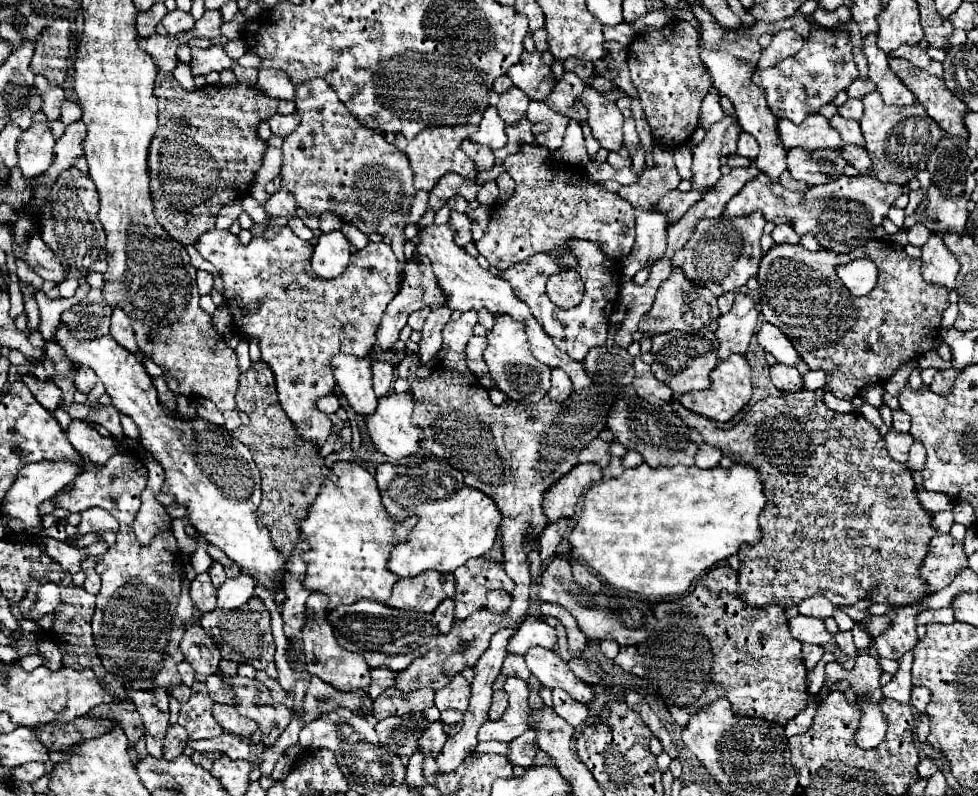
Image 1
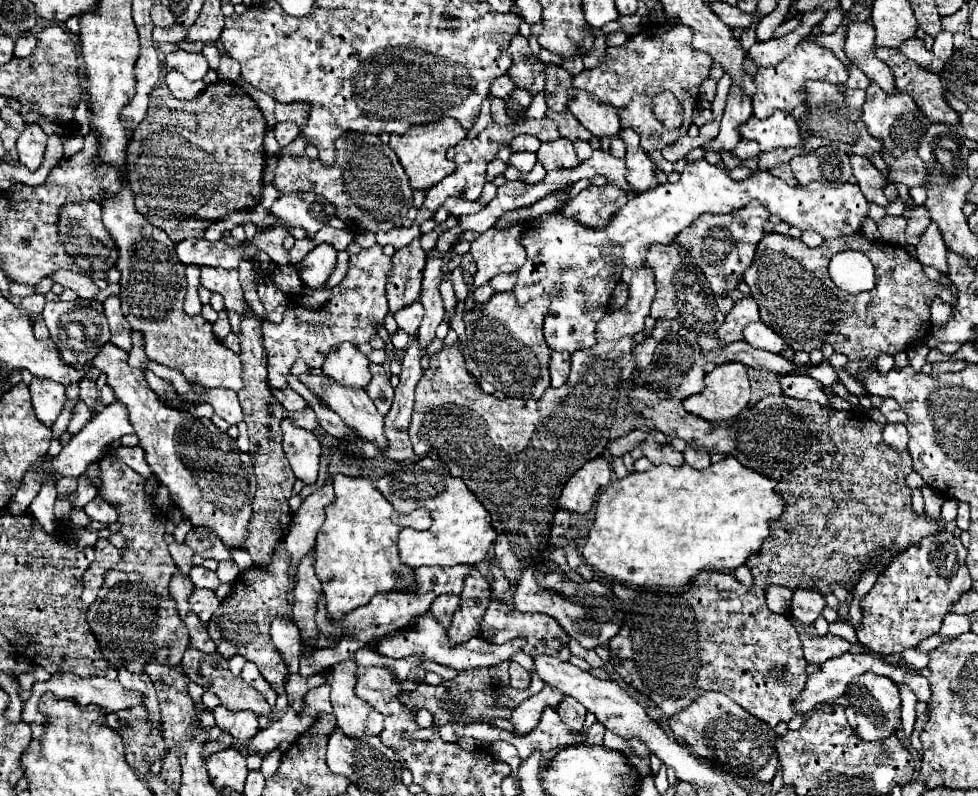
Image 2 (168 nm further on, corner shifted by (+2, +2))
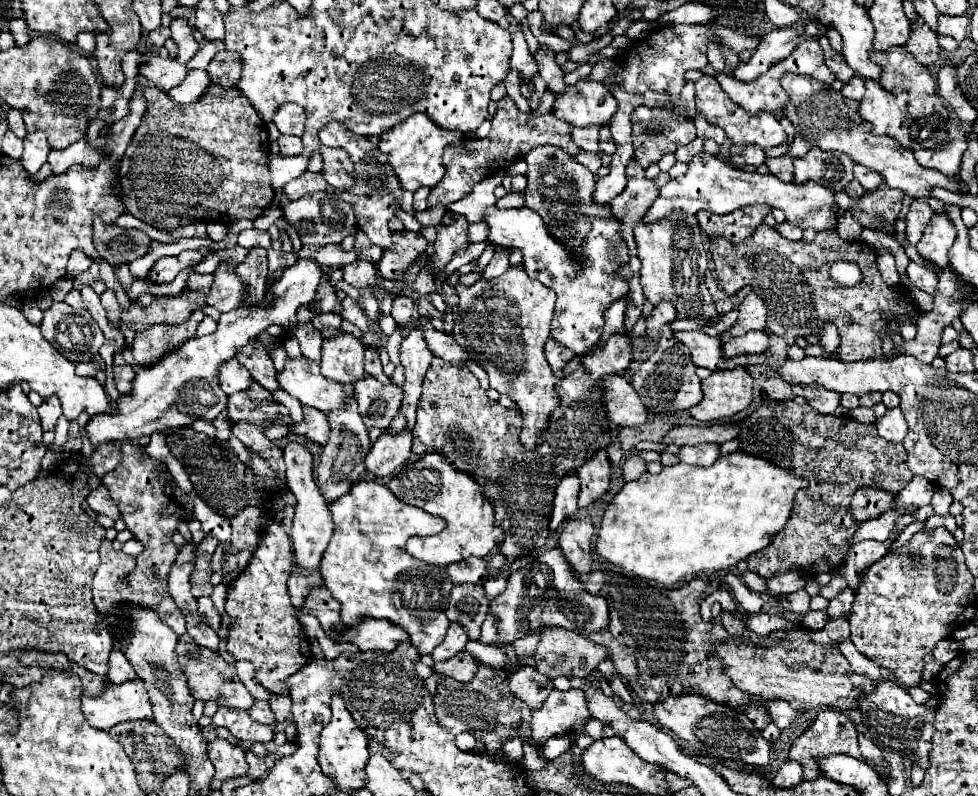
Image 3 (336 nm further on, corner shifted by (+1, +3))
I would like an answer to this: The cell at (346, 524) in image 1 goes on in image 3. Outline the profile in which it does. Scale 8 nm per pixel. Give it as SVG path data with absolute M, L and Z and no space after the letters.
M360 480L358 484L354 484L354 488L346 496L334 500L328 508L334 520L334 534L322 556L320 572L322 572L322 580L326 588L342 606L340 610L342 624L350 628L356 624L356 620L386 618L408 632L410 642L418 648L420 654L430 654L444 640L446 630L450 626L450 620L446 618L446 608L448 608L450 592L454 584L450 582L442 566L414 560L404 546L406 546L406 540L412 536L432 536L442 532L446 528L446 520L432 516L416 506L404 504L388 490L388 486L378 484L374 480L370 482Z

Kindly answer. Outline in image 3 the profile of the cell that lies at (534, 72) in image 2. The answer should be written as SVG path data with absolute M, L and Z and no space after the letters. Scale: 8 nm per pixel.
M510 20L510 36L512 36L512 44L514 44L514 50L512 50L512 56L510 56L510 66L514 70L518 70L526 80L530 80L538 72L536 62L534 62L532 52L526 46L524 34L520 30L520 24L516 26L514 20Z

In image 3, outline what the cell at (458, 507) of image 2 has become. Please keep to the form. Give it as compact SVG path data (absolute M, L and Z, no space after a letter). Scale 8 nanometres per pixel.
M436 452L426 454L416 462L408 462L406 470L394 474L394 478L388 482L388 488L402 502L418 506L428 514L436 514L448 522L448 528L444 528L444 532L436 536L408 540L406 550L416 560L446 566L468 556L486 558L504 540L504 530L500 526L494 526L494 508L482 494L482 484L472 480L472 476L468 476L466 472L454 468L454 464L438 456Z

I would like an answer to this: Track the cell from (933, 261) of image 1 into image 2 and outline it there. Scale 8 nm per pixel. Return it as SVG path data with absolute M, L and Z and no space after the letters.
M929 225L927 231L923 233L921 241L917 243L917 259L921 265L925 267L935 267L937 271L941 273L947 273L949 271L949 265L947 265L947 247L943 243L943 237L937 229L937 225Z

